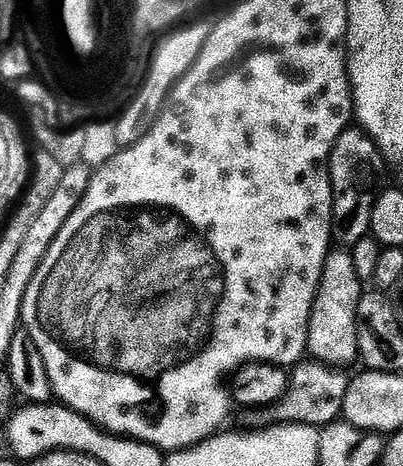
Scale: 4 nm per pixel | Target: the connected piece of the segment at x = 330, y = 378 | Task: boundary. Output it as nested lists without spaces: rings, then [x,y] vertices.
[[[301,362],[291,369],[288,388],[275,403],[256,406],[248,416],[247,427],[263,430],[282,424],[306,424],[323,426],[332,423],[344,409],[344,398],[348,389],[349,377],[343,371],[329,368],[319,362]]]

